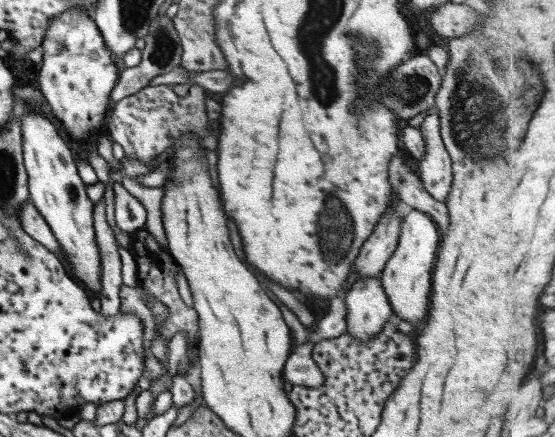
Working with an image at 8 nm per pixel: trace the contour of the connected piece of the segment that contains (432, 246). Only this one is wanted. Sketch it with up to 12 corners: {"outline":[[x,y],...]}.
{"outline":[[421,211],[402,216],[379,274],[401,320],[427,314],[439,231]]}

